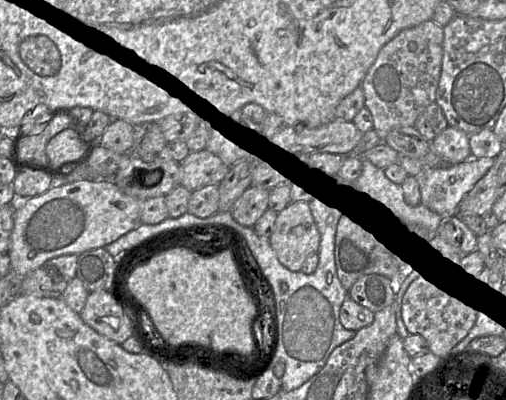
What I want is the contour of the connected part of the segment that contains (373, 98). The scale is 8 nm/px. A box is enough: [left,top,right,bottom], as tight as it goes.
[361,20,444,142]

